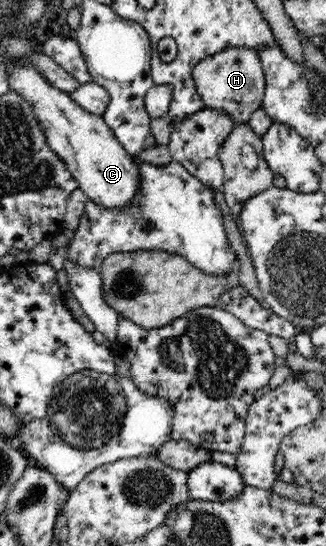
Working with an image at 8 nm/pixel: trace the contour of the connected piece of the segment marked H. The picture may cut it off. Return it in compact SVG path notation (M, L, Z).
M225 47L213 56L200 60L192 72L204 107L219 109L233 117L235 124L247 123L252 112L262 108L265 73L258 51L247 47Z

